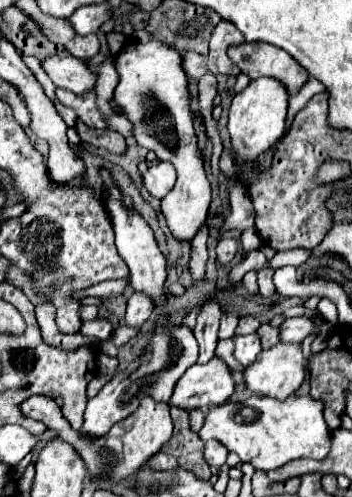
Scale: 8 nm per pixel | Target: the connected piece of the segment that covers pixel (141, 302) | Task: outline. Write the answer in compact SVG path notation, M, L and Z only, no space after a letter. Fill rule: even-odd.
M134 293L128 299L128 309L124 315L124 325L126 327L142 327L150 315L154 311L154 305L150 301L150 297L146 297L144 293Z

